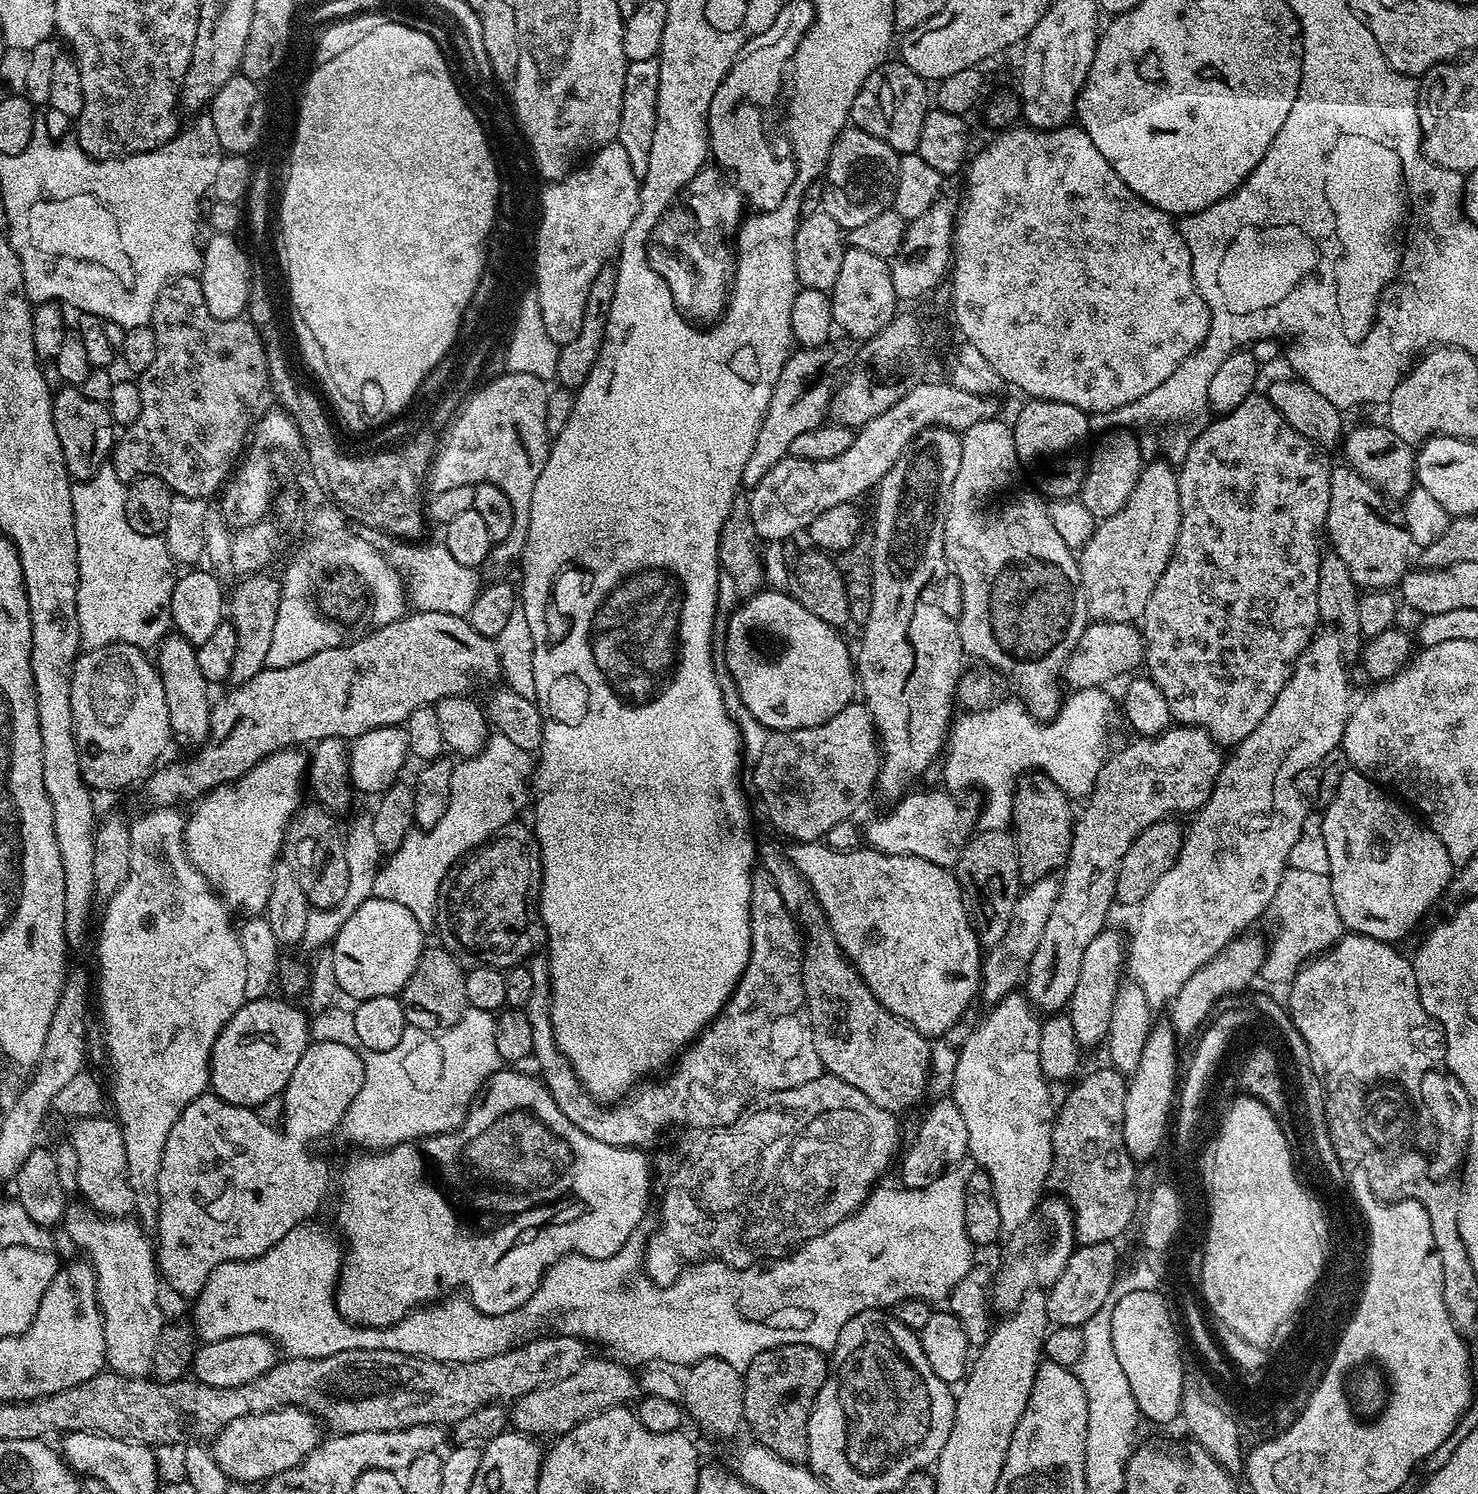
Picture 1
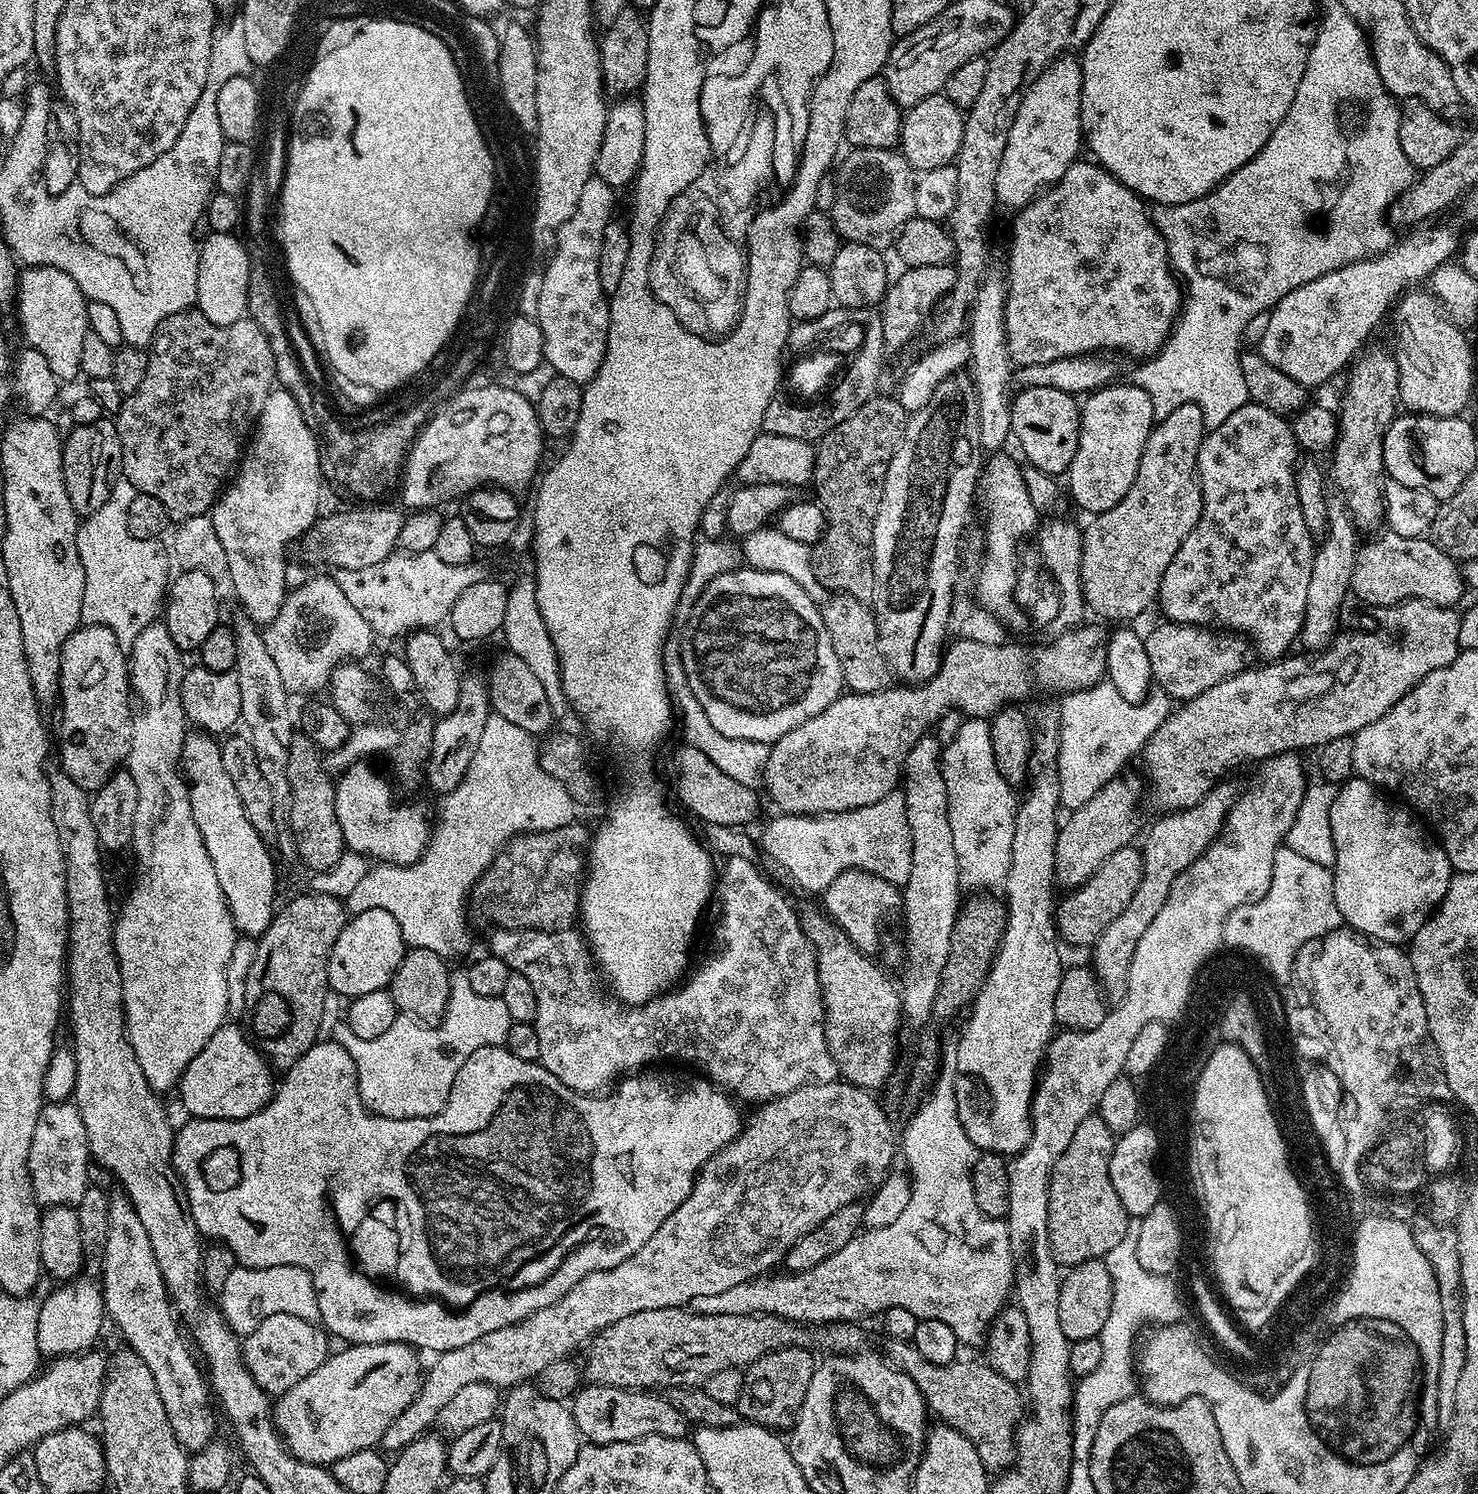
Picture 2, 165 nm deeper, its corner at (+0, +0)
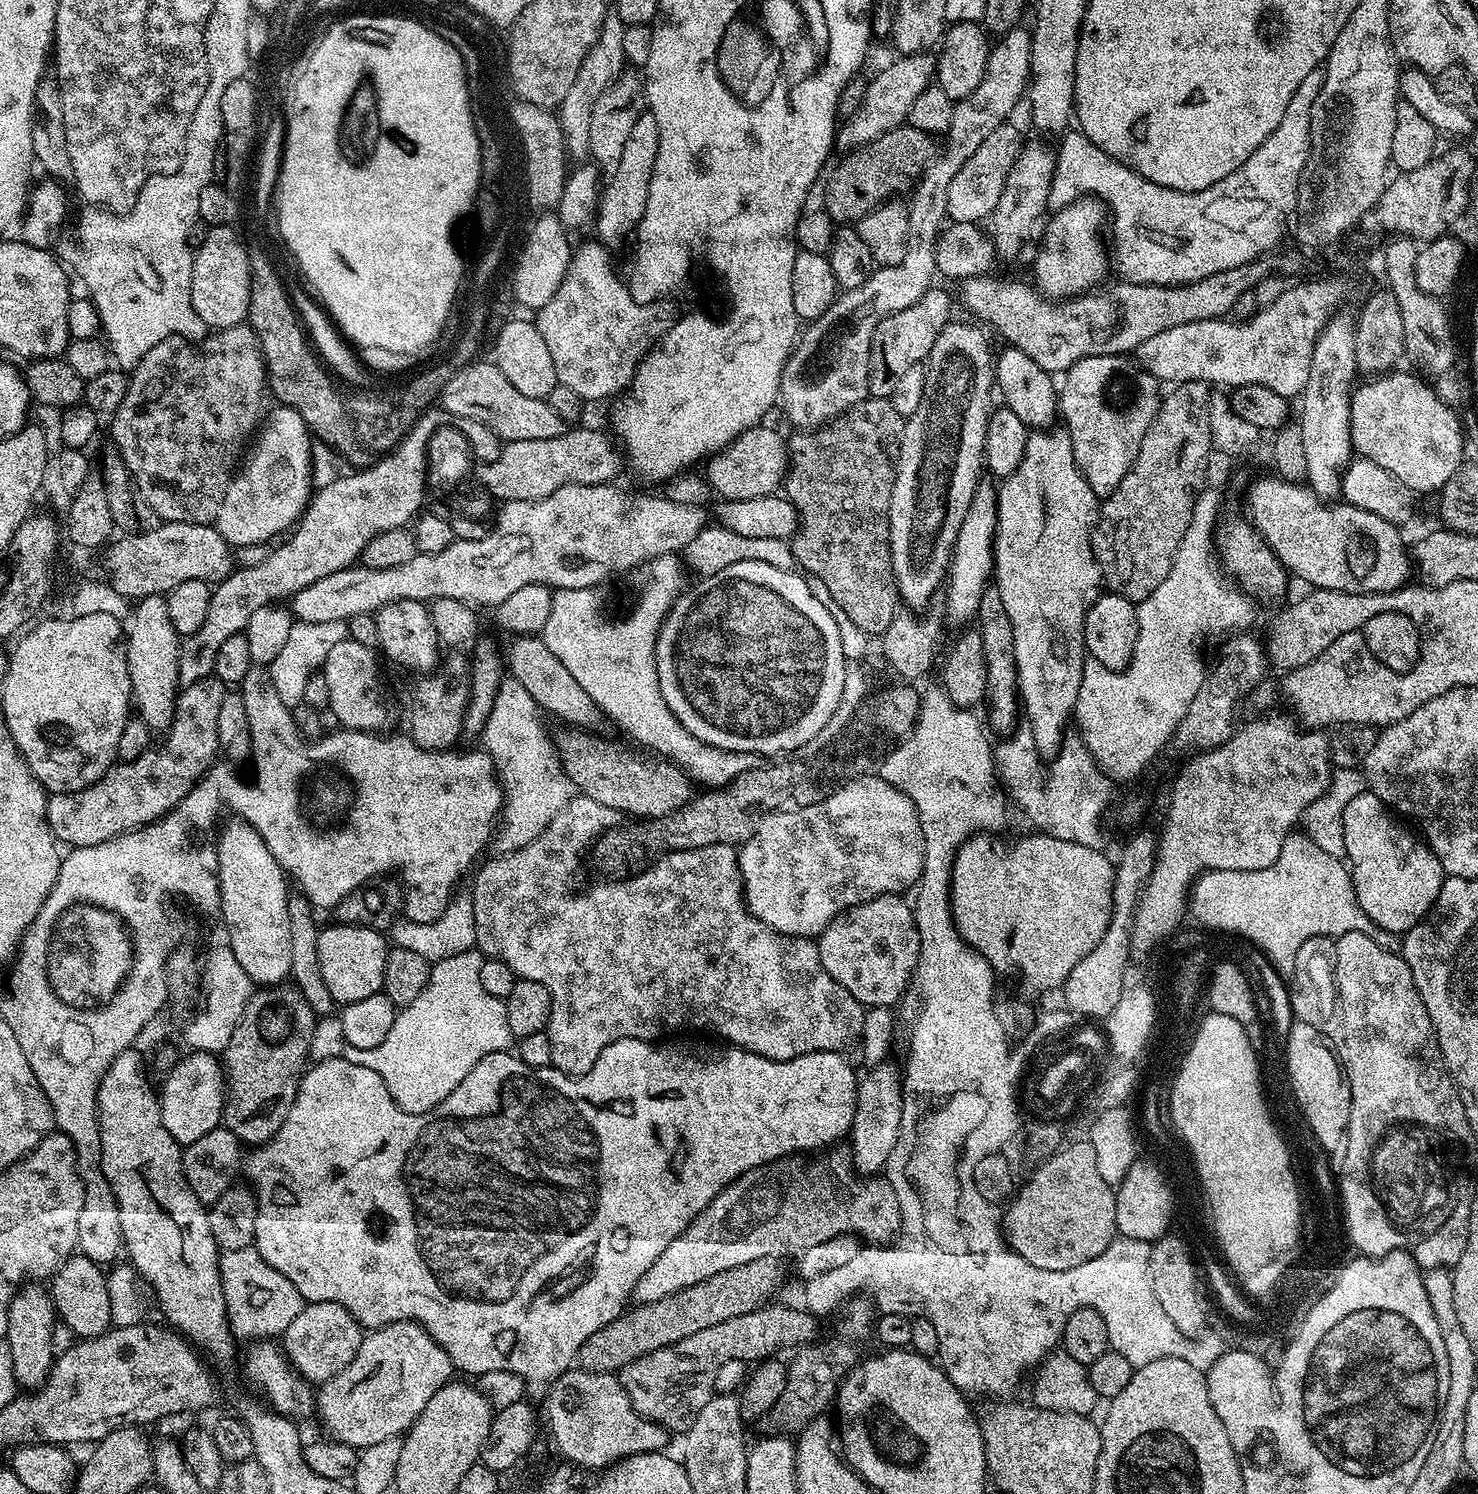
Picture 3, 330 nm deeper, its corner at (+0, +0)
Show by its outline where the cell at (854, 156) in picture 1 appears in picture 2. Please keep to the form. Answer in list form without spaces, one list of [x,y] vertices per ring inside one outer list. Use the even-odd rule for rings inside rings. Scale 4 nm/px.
[[[852,148],[834,172],[836,193],[832,221],[841,241],[888,250],[907,220],[916,215],[916,176],[903,152],[890,148]]]

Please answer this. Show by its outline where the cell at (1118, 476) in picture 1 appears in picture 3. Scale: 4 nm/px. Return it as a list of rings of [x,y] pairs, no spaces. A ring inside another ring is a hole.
[[[1127,355],[1082,358],[1073,368],[1063,373],[1062,380],[1064,380],[1064,385],[1061,383],[1058,388],[1058,412],[1062,417],[1063,427],[1067,428],[1070,434],[1070,442],[1074,446],[1074,462],[1078,462],[1078,470],[1082,470],[1086,482],[1090,482],[1090,490],[1094,490],[1094,494],[1098,498],[1107,498],[1110,494],[1114,494],[1114,490],[1118,490],[1118,482],[1122,482],[1122,478],[1126,478],[1130,466],[1134,466],[1134,458],[1138,458],[1138,446],[1142,446],[1142,438],[1146,438],[1146,430],[1150,430],[1150,422],[1154,422],[1156,412],[1160,408],[1161,385],[1150,373],[1139,367],[1135,359],[1129,358]]]

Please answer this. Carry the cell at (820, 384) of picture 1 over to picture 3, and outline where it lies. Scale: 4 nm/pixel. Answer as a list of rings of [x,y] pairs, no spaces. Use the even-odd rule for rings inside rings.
[[[1021,26],[1003,33],[1000,40],[991,45],[988,61],[986,62],[986,74],[982,74],[982,82],[978,82],[978,90],[966,98],[955,101],[950,114],[950,126],[946,133],[948,142],[943,144],[941,152],[936,159],[931,160],[924,167],[924,173],[916,181],[915,188],[910,193],[908,205],[908,229],[906,230],[906,255],[898,266],[877,267],[866,278],[861,288],[849,288],[843,294],[837,295],[836,300],[822,314],[821,318],[811,321],[808,328],[799,333],[798,343],[792,350],[780,379],[780,395],[778,397],[778,408],[784,411],[784,416],[796,430],[811,430],[821,428],[828,421],[840,416],[847,408],[854,407],[858,402],[869,399],[868,379],[870,378],[870,342],[874,338],[874,330],[878,322],[882,322],[890,313],[898,310],[906,310],[926,294],[937,279],[936,270],[936,240],[940,237],[942,229],[948,220],[946,201],[950,191],[950,182],[954,182],[954,174],[970,162],[970,157],[998,126],[1002,126],[1011,116],[1016,108],[1016,103],[1023,101],[1026,89],[1032,75],[1032,33],[1027,27]]]

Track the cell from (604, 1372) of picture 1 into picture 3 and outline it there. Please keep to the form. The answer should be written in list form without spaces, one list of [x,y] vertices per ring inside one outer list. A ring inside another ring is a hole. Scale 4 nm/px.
[[[861,1294],[852,1297],[840,1305],[836,1321],[832,1324],[832,1333],[823,1340],[801,1347],[795,1353],[793,1360],[787,1361],[786,1390],[774,1402],[774,1406],[761,1420],[755,1421],[754,1428],[760,1431],[761,1437],[787,1436],[799,1434],[810,1422],[821,1419],[824,1412],[833,1407],[836,1392],[845,1376],[856,1367],[861,1359],[860,1343],[872,1340],[878,1309],[869,1297]],[[840,1316],[840,1317],[839,1317]]]

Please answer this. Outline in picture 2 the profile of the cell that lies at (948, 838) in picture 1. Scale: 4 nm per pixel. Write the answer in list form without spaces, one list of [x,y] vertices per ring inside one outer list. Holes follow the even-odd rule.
[[[897,790],[886,794],[886,798],[874,802],[874,806],[862,806],[858,810],[849,812],[839,812],[829,816],[780,814],[777,817],[777,820],[770,821],[764,828],[763,855],[765,852],[804,892],[822,894],[840,872],[851,868],[862,868],[897,886],[903,886],[906,878],[910,878],[912,839],[910,838],[910,826],[906,822],[903,791]]]

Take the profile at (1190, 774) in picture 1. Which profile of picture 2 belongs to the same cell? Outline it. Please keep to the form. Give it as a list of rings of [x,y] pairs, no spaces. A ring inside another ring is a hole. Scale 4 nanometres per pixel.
[[[1403,600],[1400,604],[1392,604],[1379,613],[1380,624],[1384,627],[1384,632],[1341,631],[1332,637],[1332,643],[1327,648],[1319,649],[1315,654],[1304,654],[1308,656],[1289,654],[1278,660],[1261,663],[1259,665],[1261,668],[1249,666],[1244,671],[1234,674],[1234,678],[1226,678],[1226,682],[1218,682],[1218,686],[1210,686],[1210,690],[1202,690],[1202,694],[1198,694],[1198,698],[1183,701],[1179,707],[1168,713],[1162,726],[1158,726],[1158,730],[1154,730],[1154,734],[1150,734],[1150,738],[1140,751],[1138,763],[1144,767],[1142,776],[1146,781],[1147,799],[1152,799],[1153,806],[1161,808],[1159,810],[1161,813],[1181,812],[1198,802],[1202,802],[1202,798],[1206,798],[1206,794],[1210,794],[1212,789],[1227,777],[1224,776],[1227,772],[1242,767],[1247,760],[1259,762],[1283,752],[1299,753],[1300,748],[1319,750],[1326,742],[1334,742],[1334,738],[1355,736],[1358,730],[1362,730],[1362,726],[1370,726],[1370,722],[1378,722],[1378,718],[1382,718],[1382,714],[1389,712],[1414,685],[1422,682],[1422,678],[1426,678],[1426,674],[1430,674],[1434,670],[1442,670],[1442,666],[1450,666],[1450,662],[1454,662],[1454,658],[1460,655],[1462,649],[1458,642],[1458,626],[1460,625],[1461,613],[1456,611],[1455,607],[1427,604],[1425,600]]]

